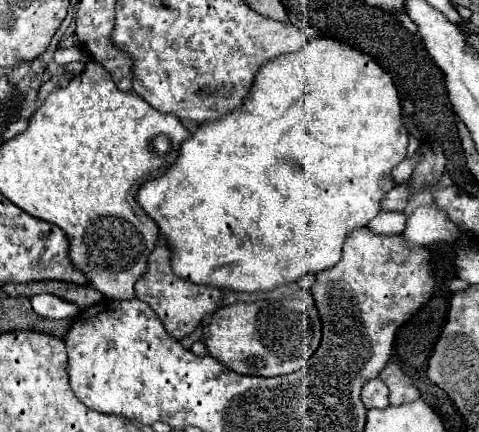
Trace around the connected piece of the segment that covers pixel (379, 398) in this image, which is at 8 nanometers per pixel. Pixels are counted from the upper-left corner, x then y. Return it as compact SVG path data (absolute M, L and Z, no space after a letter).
M372 379L372 381L364 383L360 399L366 409L388 407L388 387L380 379Z

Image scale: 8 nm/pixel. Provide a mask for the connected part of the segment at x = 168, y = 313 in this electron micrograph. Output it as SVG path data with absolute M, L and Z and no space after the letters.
M168 241L156 243L154 251L148 257L146 273L136 281L134 289L136 289L136 297L148 303L156 311L156 315L162 319L164 329L176 341L190 337L196 331L196 327L204 321L204 317L212 315L222 305L224 299L224 289L212 285L196 285L188 279L178 277L172 271L172 247L168 245Z

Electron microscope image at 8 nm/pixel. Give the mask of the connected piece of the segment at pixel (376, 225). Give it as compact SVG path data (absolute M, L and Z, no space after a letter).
M382 211L368 225L378 233L400 233L406 227L406 211Z

